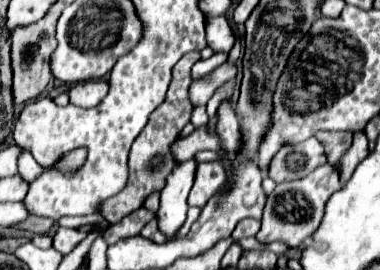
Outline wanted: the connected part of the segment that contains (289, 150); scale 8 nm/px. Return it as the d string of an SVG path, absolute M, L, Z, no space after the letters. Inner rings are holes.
M308 139L304 143L286 143L270 161L268 177L276 183L294 181L306 177L316 167L326 163L324 147L318 139Z

